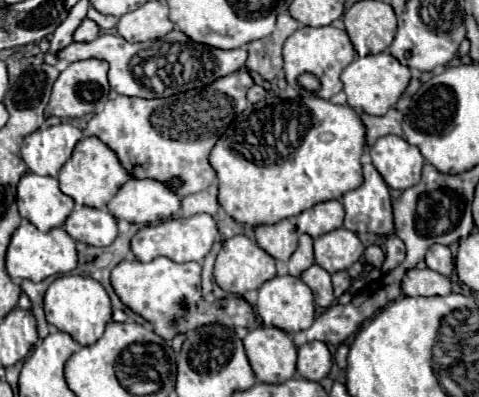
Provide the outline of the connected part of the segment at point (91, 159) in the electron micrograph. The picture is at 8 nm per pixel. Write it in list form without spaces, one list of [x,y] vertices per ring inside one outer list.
[[[87,136],[77,142],[73,156],[63,164],[57,180],[59,180],[61,192],[71,196],[75,204],[91,206],[91,208],[105,208],[109,200],[117,194],[117,190],[129,180],[129,174],[107,144],[103,144],[97,136]]]

